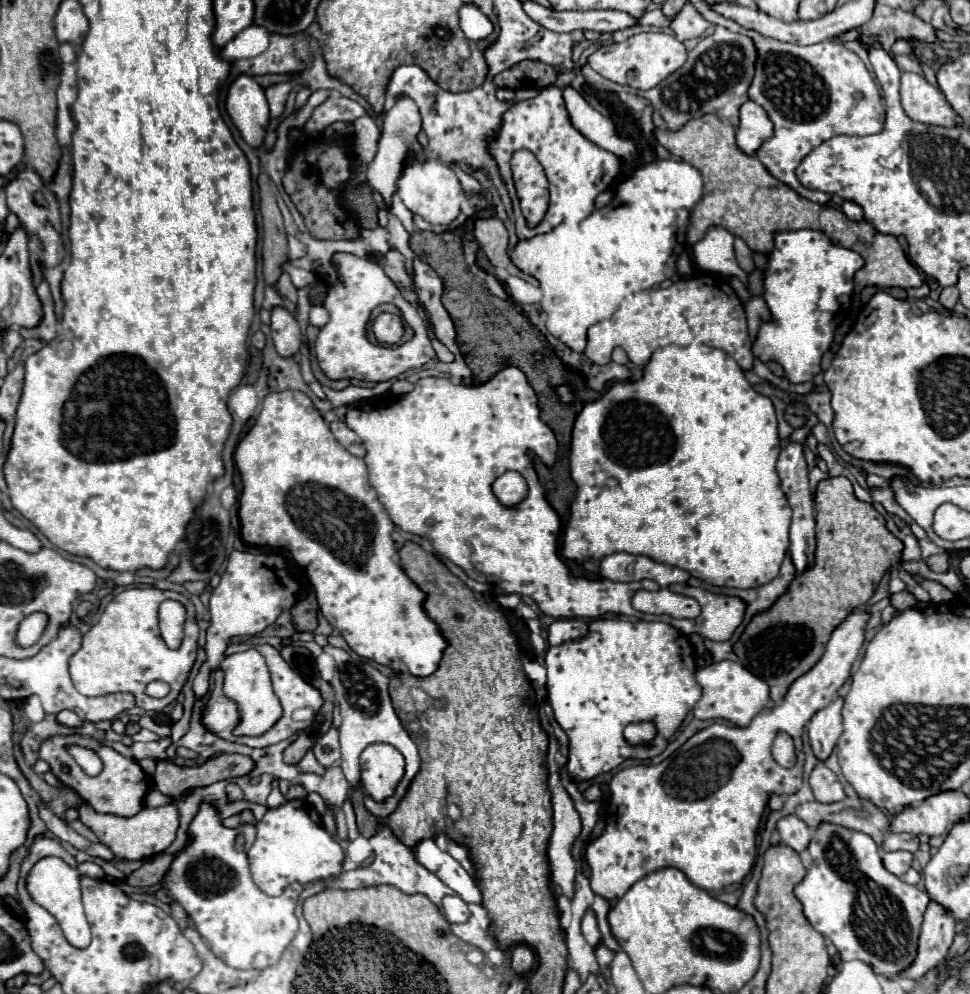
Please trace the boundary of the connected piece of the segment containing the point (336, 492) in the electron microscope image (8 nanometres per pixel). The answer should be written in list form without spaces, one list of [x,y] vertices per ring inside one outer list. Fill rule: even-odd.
[[[297,390],[267,394],[261,414],[235,450],[235,464],[243,478],[243,494],[239,500],[243,540],[257,546],[287,548],[293,560],[305,568],[323,616],[361,658],[375,660],[383,666],[403,664],[413,676],[433,674],[447,644],[435,622],[423,612],[425,594],[409,580],[397,562],[397,546],[391,538],[393,522],[377,500],[375,490],[371,490],[363,458],[345,452],[345,448],[337,444],[337,438],[309,396]]]

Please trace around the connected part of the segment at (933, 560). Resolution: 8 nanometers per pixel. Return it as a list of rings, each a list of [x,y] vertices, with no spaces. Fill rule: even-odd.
[[[947,552],[937,554],[937,556],[929,556],[925,562],[927,562],[927,566],[931,570],[936,570],[938,573],[947,572],[947,568],[949,568],[949,556],[947,556]]]

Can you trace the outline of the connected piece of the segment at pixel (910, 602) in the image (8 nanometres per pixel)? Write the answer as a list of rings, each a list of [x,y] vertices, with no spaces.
[[[903,590],[903,592],[897,592],[897,594],[891,594],[891,604],[897,608],[897,610],[907,610],[907,608],[913,608],[917,604],[917,598]]]

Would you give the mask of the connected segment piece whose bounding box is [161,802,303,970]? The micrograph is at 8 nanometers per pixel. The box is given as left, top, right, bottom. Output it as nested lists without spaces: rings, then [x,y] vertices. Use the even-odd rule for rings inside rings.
[[[215,802],[199,804],[199,812],[191,820],[187,834],[189,834],[189,842],[185,844],[185,848],[181,848],[175,854],[175,860],[171,862],[161,884],[169,890],[171,898],[183,906],[183,910],[195,922],[195,928],[199,930],[199,934],[209,940],[211,952],[217,958],[221,958],[225,964],[239,968],[239,970],[253,970],[253,968],[261,970],[261,968],[277,964],[281,960],[285,948],[291,944],[291,940],[295,938],[295,934],[299,930],[297,916],[293,910],[295,910],[295,900],[301,894],[303,886],[293,882],[293,884],[289,884],[289,888],[285,888],[285,892],[279,898],[271,898],[271,896],[263,894],[251,880],[249,862],[247,862],[247,854],[245,854],[255,840],[255,826],[253,824],[243,824],[239,828],[223,826],[221,812]],[[237,834],[245,836],[243,852],[235,850]]]

